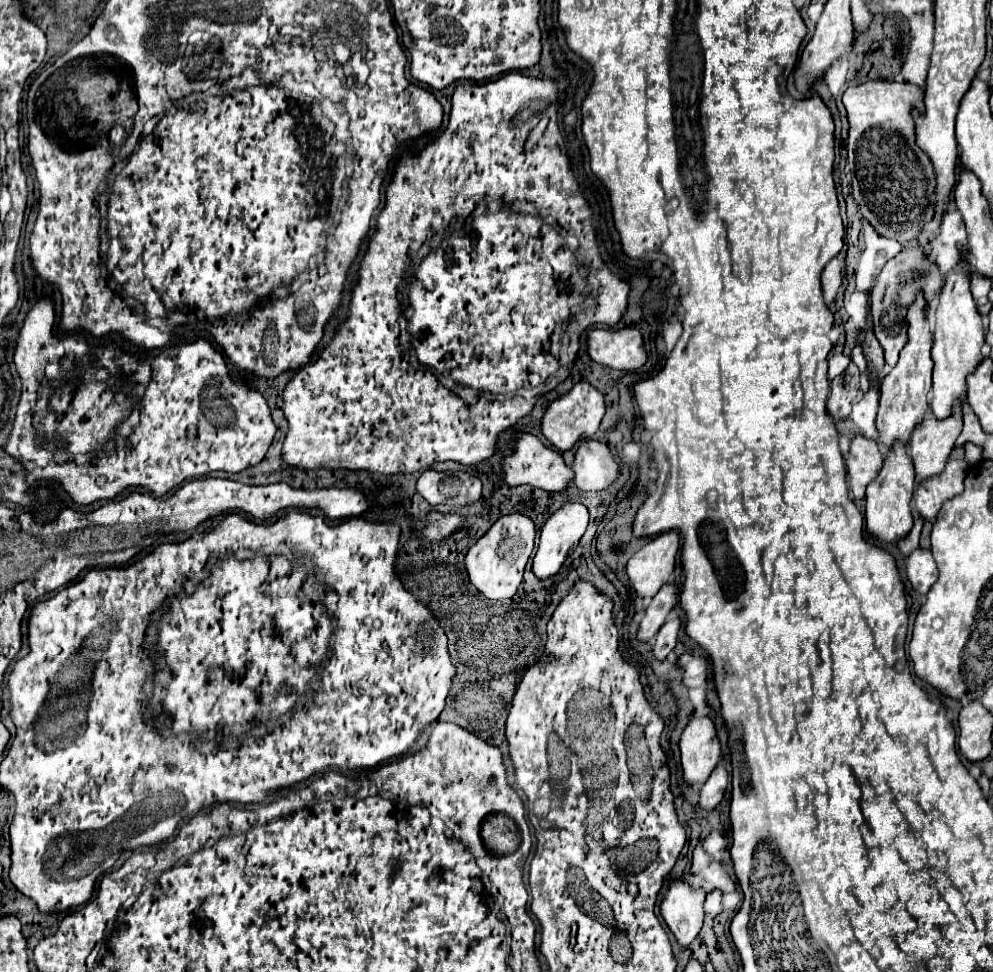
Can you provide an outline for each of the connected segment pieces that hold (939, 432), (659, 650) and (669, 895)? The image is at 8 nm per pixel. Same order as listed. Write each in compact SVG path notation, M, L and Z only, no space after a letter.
M931 412L927 414L923 426L915 430L909 452L915 466L915 482L921 484L933 476L939 476L945 470L949 454L957 436L961 434L961 416L951 418L951 422L935 422Z
M669 616L667 622L663 624L663 628L659 630L659 634L655 636L655 642L653 642L653 654L655 654L655 658L659 658L659 660L667 658L667 654L677 644L679 628L681 628L681 618L679 616Z
M673 878L669 884L669 890L665 892L665 896L661 900L661 916L681 946L689 946L699 936L699 932L703 928L705 896L707 896L707 892L703 888L693 888L687 882Z

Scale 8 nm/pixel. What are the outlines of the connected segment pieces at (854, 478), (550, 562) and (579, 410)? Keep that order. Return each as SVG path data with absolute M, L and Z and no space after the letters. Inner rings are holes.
M855 436L847 458L847 478L853 500L865 498L865 488L877 478L883 468L883 454L877 444L865 436Z
M583 504L561 506L543 526L537 554L533 558L533 574L547 580L559 572L567 554L577 548L589 524L589 512Z
M581 382L581 384L575 384L573 390L565 396L561 396L559 400L555 400L545 416L543 416L543 424L541 424L541 432L543 436L561 452L565 450L571 450L577 442L581 440L587 440L591 438L597 430L599 430L599 424L605 416L605 400L603 400L603 394L597 392L591 384L587 382Z

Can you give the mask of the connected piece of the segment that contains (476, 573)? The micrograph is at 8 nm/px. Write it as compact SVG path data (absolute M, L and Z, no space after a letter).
M509 514L499 518L489 532L477 540L475 546L469 548L465 558L465 568L469 574L469 582L491 600L507 600L513 598L527 566L527 560L533 552L533 540L535 540L535 524L529 516L523 514Z

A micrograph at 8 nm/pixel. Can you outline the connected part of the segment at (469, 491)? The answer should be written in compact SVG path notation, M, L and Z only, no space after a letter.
M425 470L417 480L417 492L431 504L471 504L481 498L481 480L467 472Z

